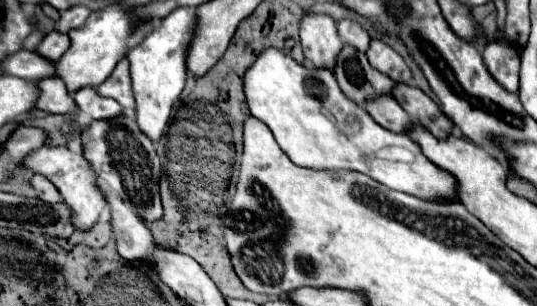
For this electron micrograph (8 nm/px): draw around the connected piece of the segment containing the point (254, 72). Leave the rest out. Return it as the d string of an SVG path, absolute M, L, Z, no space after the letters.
M265 50L245 72L249 112L265 122L283 152L297 164L315 170L355 170L391 190L429 202L459 202L457 180L429 162L417 142L381 128L363 108L349 102L329 70L307 70L279 50Z

